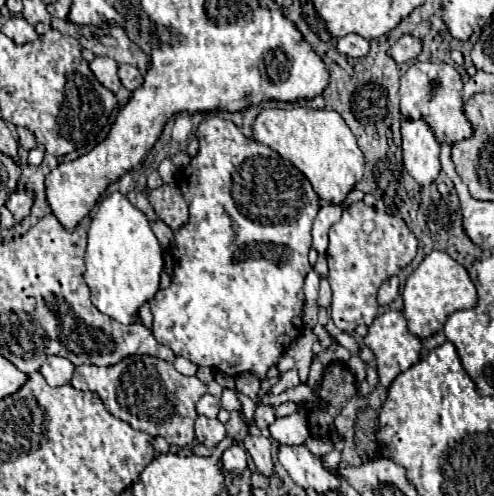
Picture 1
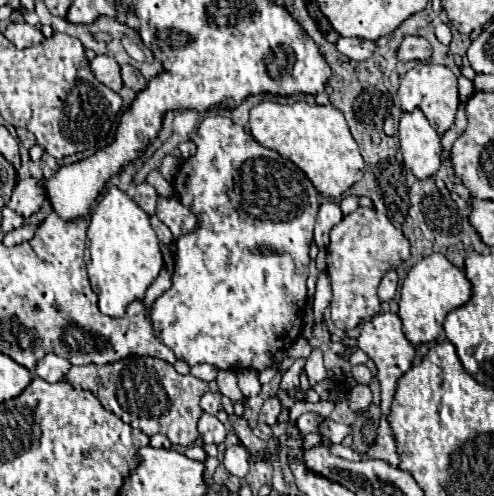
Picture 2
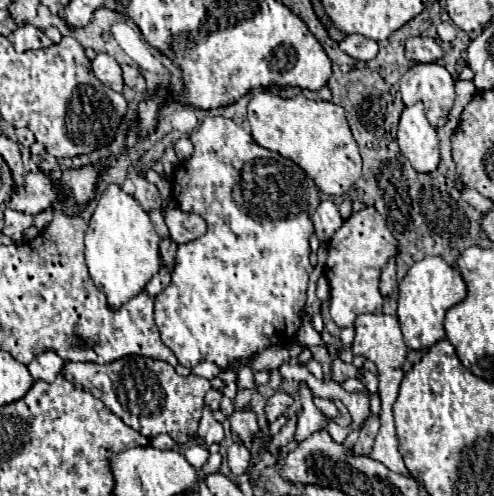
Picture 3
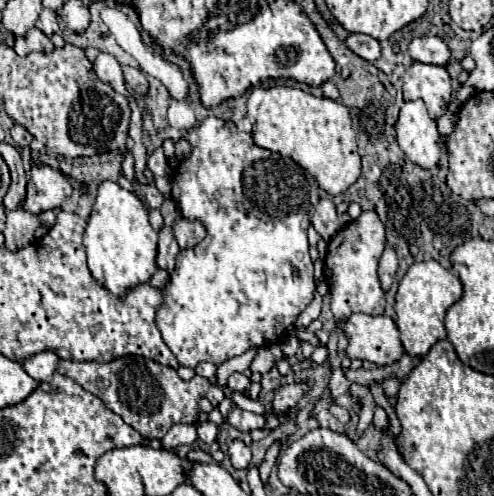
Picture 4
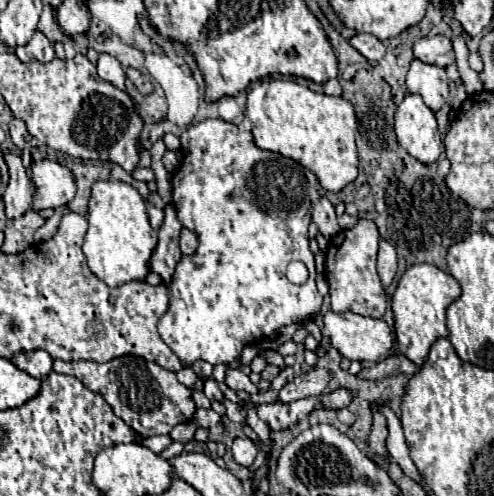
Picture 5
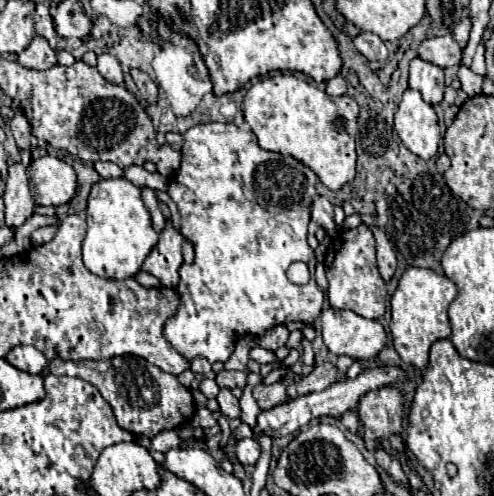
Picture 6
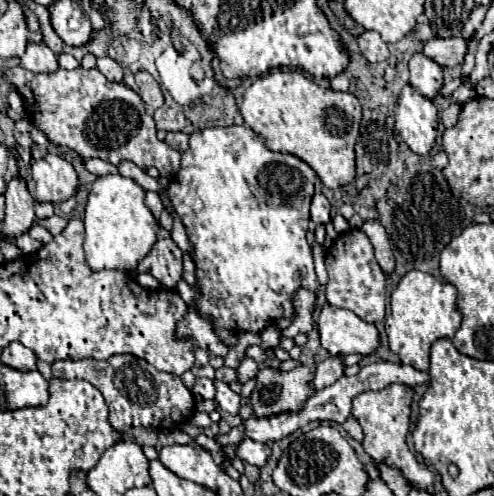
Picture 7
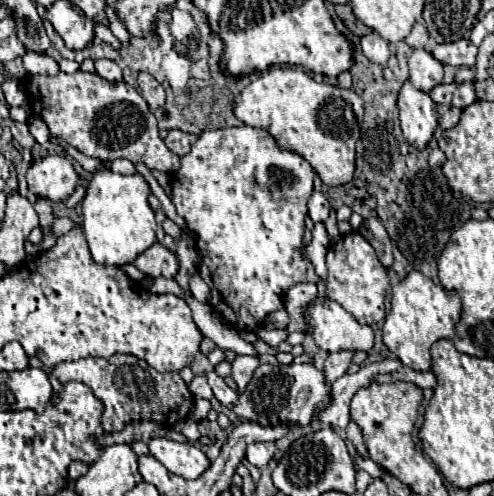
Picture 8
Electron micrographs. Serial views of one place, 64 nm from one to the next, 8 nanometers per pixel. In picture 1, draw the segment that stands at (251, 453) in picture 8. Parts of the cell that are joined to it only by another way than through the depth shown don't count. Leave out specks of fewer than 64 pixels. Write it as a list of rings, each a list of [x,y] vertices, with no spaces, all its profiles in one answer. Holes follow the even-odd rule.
[[[234,444],[234,446],[230,446],[228,450],[224,450],[224,454],[222,454],[222,464],[224,464],[224,468],[226,468],[228,472],[242,476],[244,470],[248,468],[246,458],[248,458],[248,456],[246,456],[244,446]]]

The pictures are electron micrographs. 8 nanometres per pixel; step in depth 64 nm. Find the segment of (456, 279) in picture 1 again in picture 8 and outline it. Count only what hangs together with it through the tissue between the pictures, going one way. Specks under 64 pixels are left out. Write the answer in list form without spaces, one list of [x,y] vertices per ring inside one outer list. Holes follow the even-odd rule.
[[[410,272],[392,288],[392,310],[382,326],[382,340],[386,348],[396,354],[412,370],[430,370],[430,348],[442,338],[454,336],[454,324],[460,318],[460,300],[454,292],[444,290],[420,272]]]

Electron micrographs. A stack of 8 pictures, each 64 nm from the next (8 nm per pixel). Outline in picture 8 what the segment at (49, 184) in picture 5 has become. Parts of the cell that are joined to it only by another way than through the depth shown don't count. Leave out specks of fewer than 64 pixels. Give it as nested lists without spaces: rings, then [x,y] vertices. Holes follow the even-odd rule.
[[[46,156],[34,162],[26,178],[30,190],[38,198],[50,198],[62,202],[74,192],[78,184],[78,174],[66,156]]]

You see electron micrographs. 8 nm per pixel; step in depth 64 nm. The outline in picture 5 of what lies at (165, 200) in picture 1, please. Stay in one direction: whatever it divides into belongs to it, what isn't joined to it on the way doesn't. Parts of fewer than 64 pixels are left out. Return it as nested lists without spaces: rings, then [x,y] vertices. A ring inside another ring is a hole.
[[[182,228],[182,234],[180,234],[180,250],[182,250],[182,254],[192,256],[196,252],[196,244],[198,244],[196,236],[192,236],[192,232]]]

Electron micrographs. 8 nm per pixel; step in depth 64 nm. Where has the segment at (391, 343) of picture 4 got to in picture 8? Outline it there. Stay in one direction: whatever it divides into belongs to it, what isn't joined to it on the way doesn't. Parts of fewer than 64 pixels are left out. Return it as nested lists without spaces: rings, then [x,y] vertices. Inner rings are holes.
[[[316,296],[304,312],[308,334],[318,348],[326,352],[338,350],[370,350],[374,334],[370,326],[358,324],[338,302]]]

